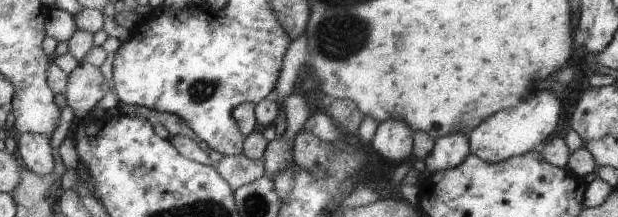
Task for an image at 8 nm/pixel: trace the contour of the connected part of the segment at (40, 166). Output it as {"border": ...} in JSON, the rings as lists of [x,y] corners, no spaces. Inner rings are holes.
{"border":[[[39,133],[22,134],[17,143],[16,153],[22,163],[39,176],[48,175],[57,166],[50,138]]]}

